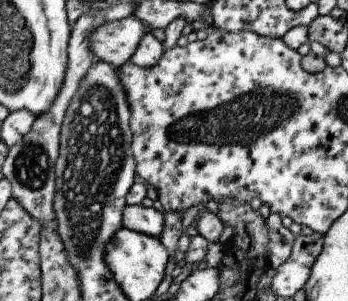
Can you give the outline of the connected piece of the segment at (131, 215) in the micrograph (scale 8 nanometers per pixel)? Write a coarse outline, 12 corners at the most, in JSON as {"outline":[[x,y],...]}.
{"outline":[[142,204],[128,205],[126,229],[160,237],[164,214]]}

